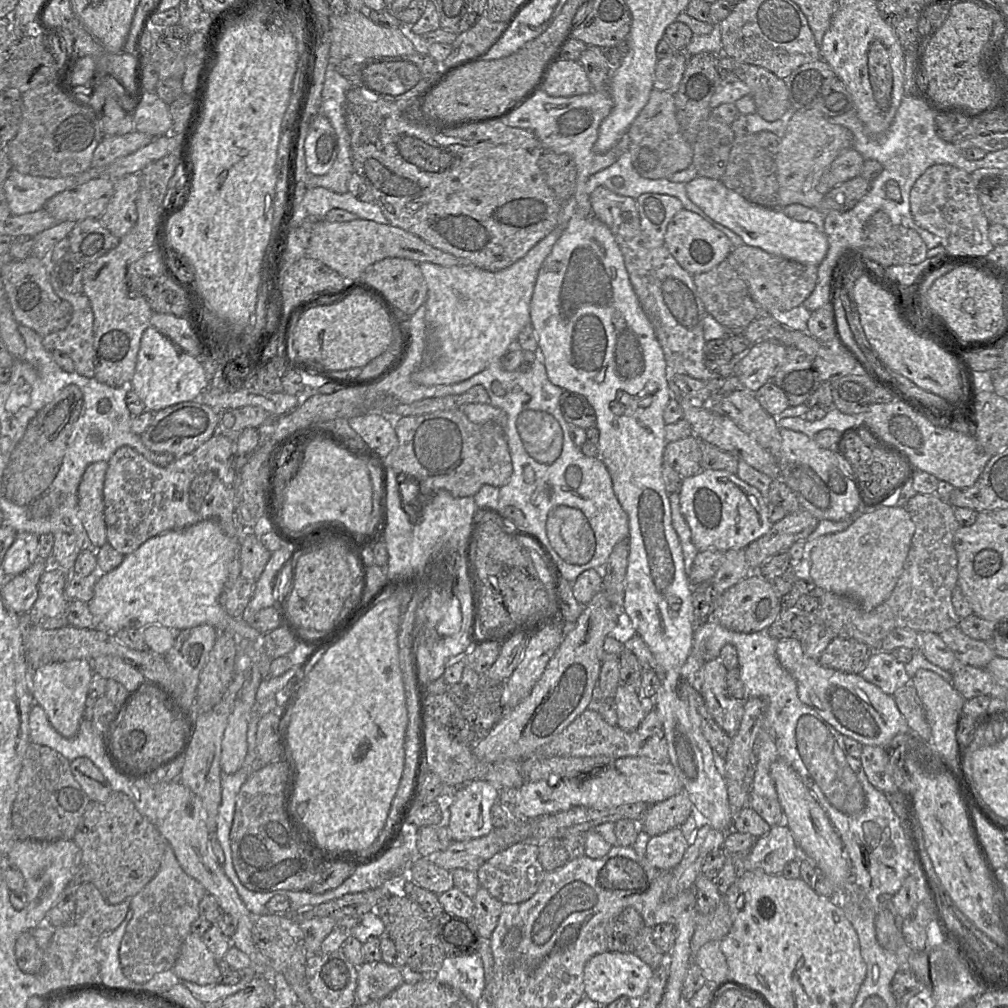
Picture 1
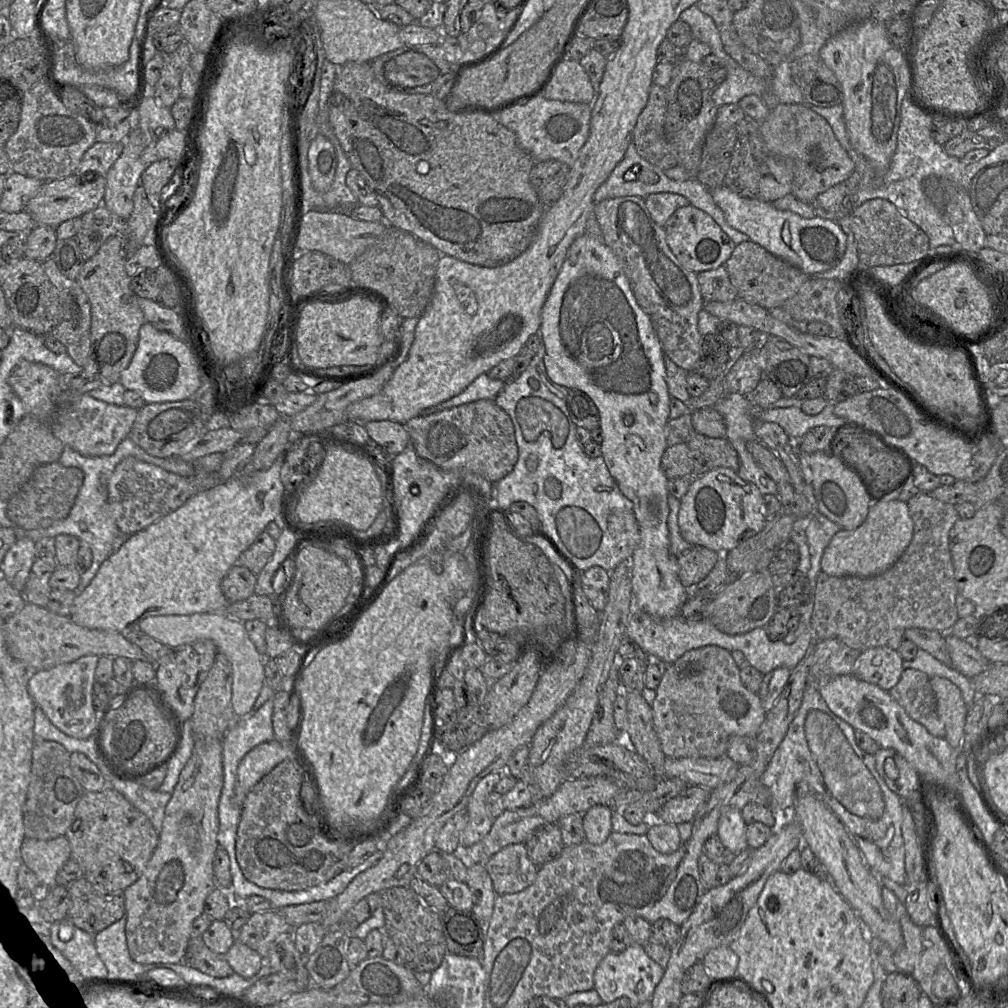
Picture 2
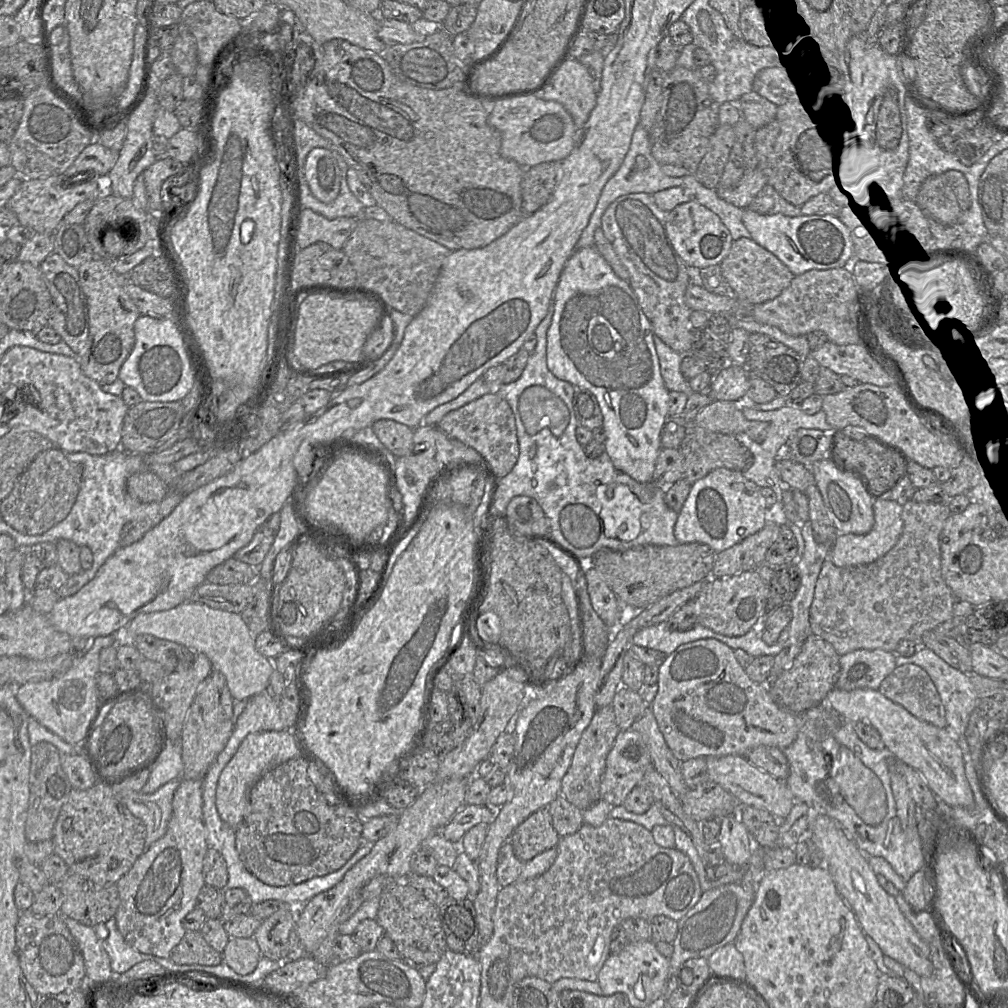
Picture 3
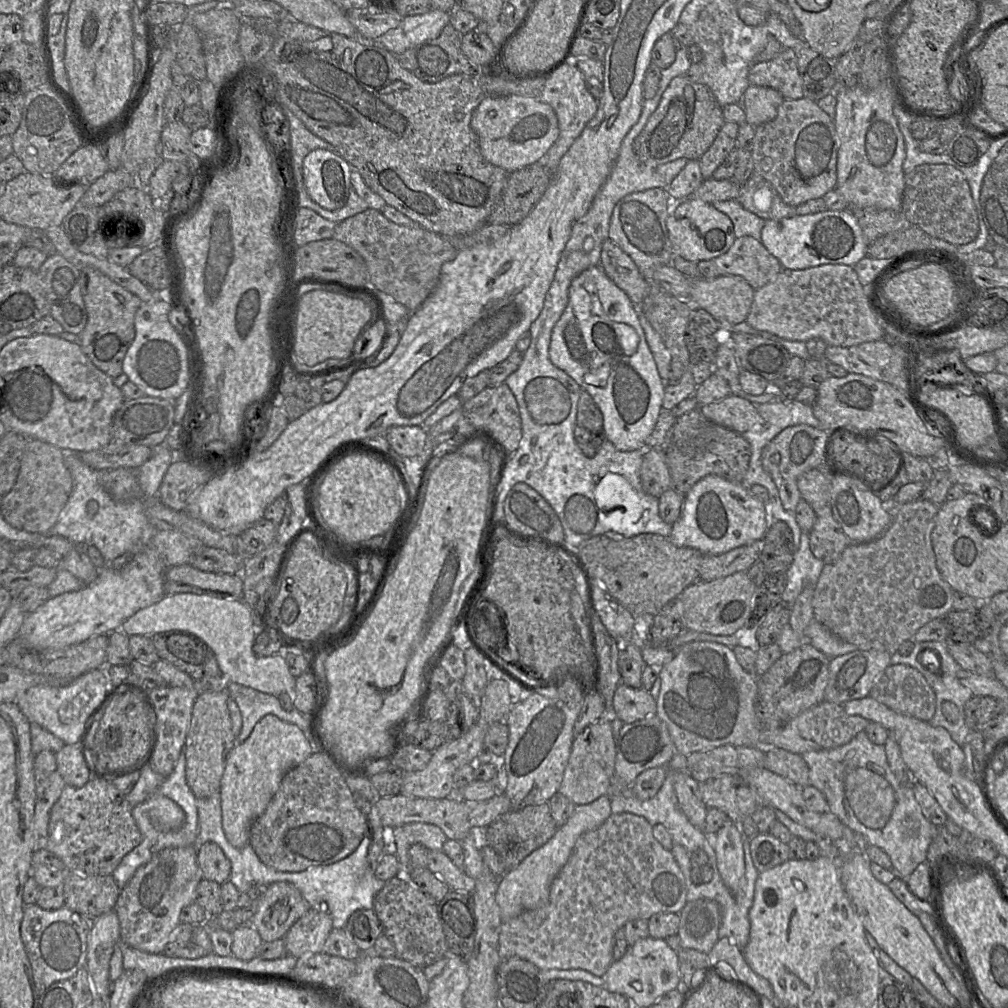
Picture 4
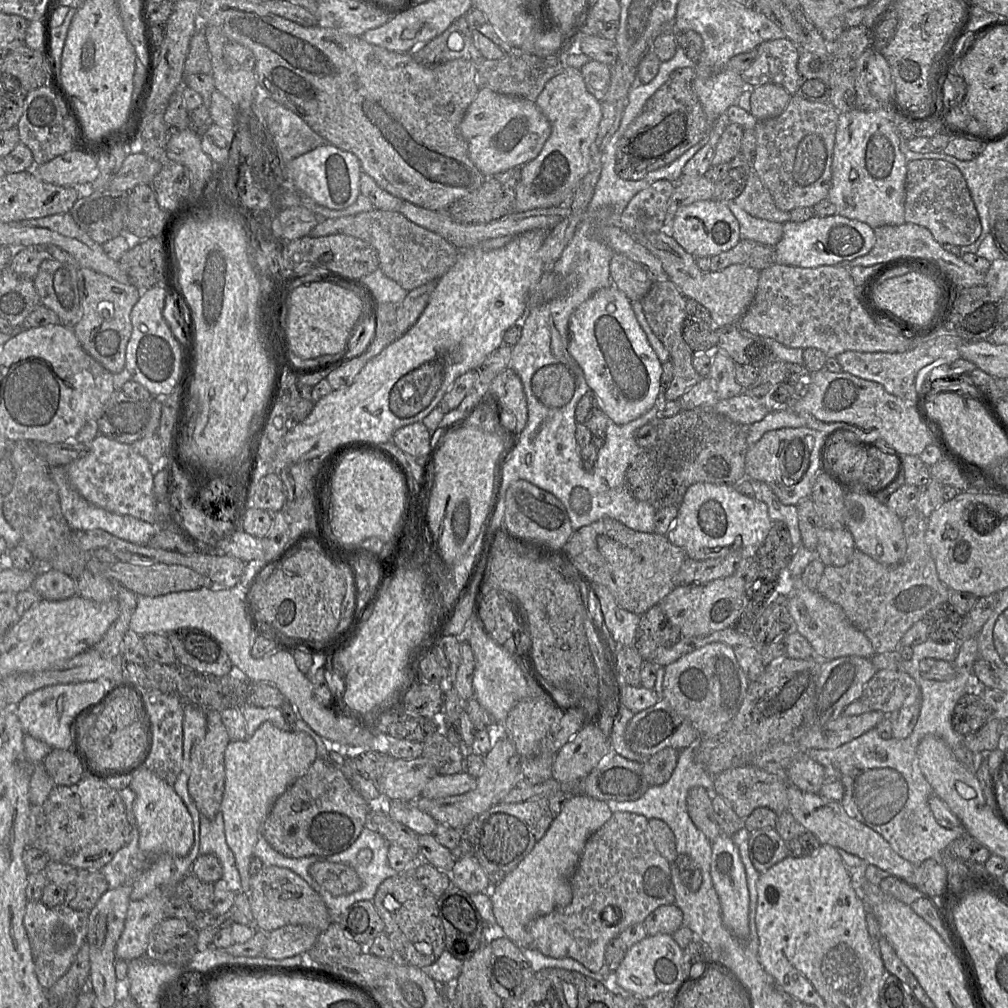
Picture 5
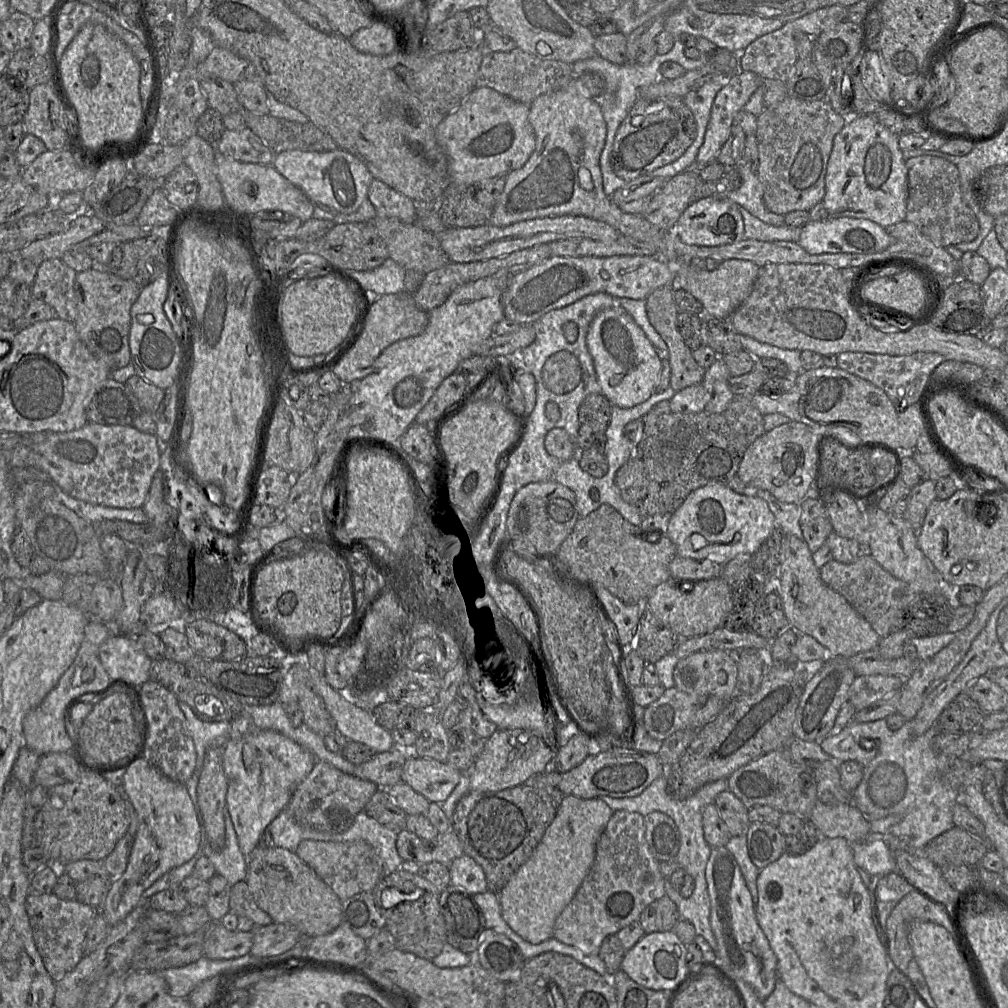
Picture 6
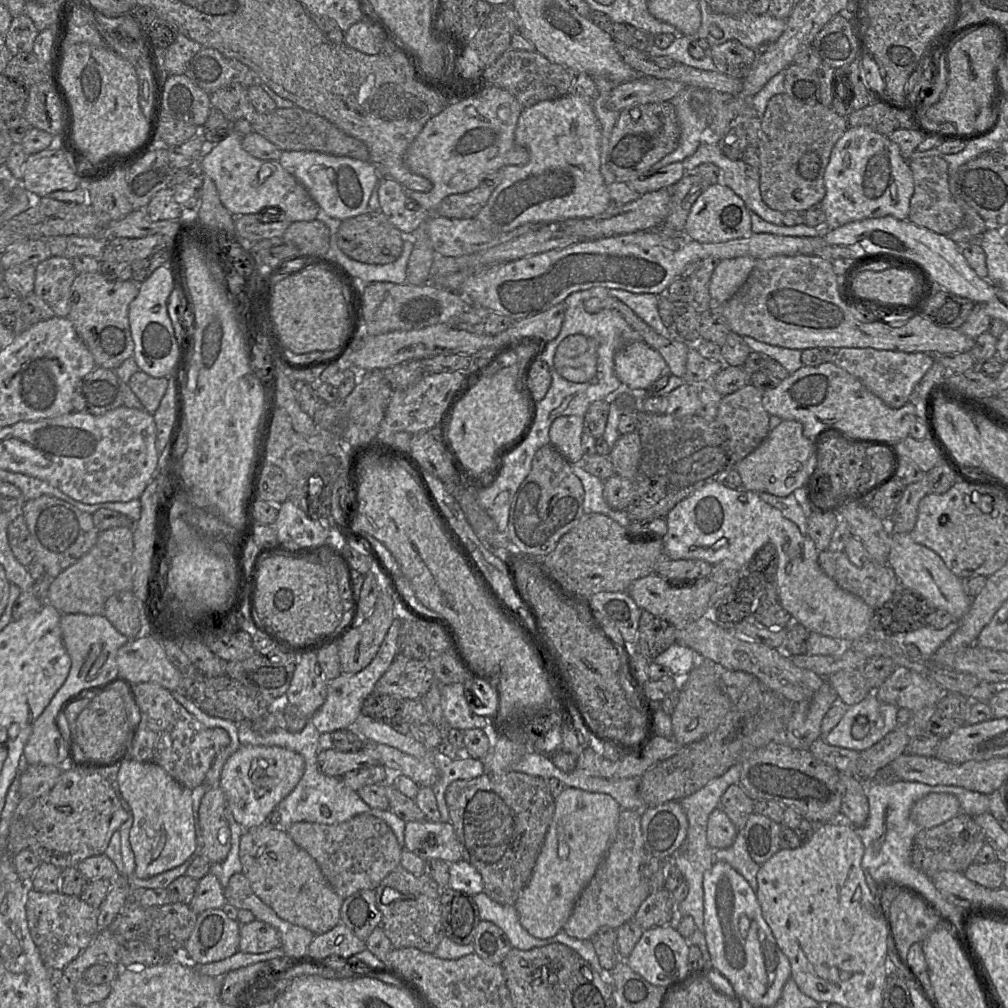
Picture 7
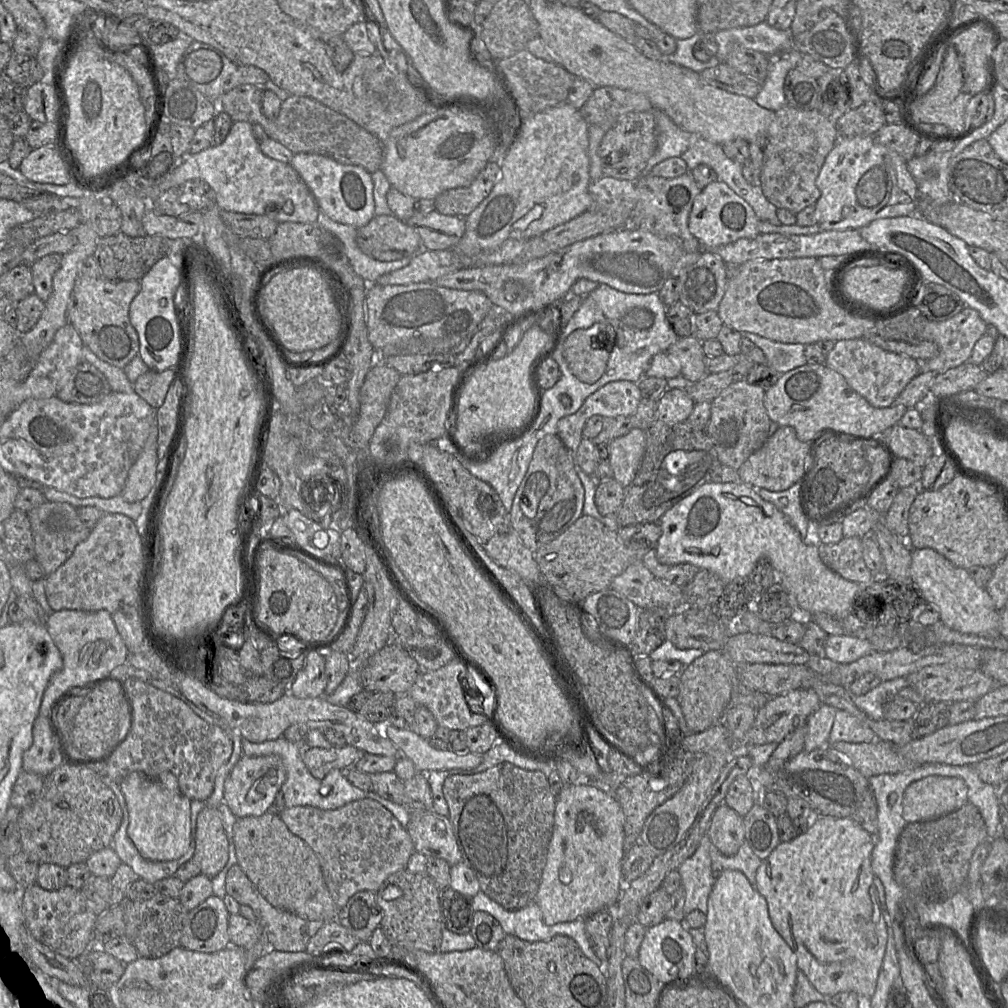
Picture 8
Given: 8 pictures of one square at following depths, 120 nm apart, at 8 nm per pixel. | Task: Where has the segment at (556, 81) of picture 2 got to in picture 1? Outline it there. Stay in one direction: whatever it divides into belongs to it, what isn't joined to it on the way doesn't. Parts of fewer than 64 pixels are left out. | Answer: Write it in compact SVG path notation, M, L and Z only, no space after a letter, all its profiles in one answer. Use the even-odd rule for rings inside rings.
M560 60L550 70L544 92L552 97L572 97L593 91L579 61Z

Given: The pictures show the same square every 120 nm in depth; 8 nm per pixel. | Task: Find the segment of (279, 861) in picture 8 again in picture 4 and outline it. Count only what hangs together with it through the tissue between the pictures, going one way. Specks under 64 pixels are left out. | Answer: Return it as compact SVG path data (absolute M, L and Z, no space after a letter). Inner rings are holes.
M275 882L261 890L256 913L249 924L256 929L262 941L275 941L283 938L310 908L293 884Z

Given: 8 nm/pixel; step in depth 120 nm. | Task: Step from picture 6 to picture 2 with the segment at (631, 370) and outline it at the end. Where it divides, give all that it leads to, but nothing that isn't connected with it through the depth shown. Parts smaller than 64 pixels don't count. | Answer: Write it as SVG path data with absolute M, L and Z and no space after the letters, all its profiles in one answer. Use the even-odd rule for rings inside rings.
M585 232L578 236L569 247L561 269L543 304L539 334L545 346L544 364L550 380L566 388L577 388L582 390L589 395L597 406L600 414L600 429L603 434L603 440L600 444L601 456L604 458L606 466L622 494L633 503L633 511L640 532L640 541L630 559L634 609L641 609L642 611L659 618L679 617L681 609L689 597L688 590L682 585L679 579L677 556L672 555L670 552L670 537L668 529L668 478L661 467L662 455L668 447L667 423L670 410L670 394L666 383L664 353L660 341L655 334L650 318L637 303L630 287L630 283L624 274L617 257L602 239L589 235Z

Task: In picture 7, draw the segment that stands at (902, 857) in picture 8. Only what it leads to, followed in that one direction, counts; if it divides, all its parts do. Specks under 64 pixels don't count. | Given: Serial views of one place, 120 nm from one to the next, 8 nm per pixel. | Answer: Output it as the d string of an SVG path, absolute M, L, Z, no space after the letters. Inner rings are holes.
M961 812L947 822L922 829L915 835L911 847L911 863L930 878L942 871L963 873L974 862L984 844L982 829L972 816Z

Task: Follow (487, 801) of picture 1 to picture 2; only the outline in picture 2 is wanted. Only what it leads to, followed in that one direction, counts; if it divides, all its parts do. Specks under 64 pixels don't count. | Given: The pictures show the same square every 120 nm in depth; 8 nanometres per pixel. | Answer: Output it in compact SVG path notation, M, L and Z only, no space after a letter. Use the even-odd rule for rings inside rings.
M490 773L476 785L466 806L468 822L459 836L459 845L469 847L480 841L490 831L493 819L488 815L485 802L501 779L502 773Z

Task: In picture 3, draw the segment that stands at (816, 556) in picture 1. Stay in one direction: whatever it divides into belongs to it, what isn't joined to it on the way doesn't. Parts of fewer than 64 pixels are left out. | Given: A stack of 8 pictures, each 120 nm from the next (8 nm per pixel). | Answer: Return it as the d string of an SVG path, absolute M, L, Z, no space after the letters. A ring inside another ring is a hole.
M885 496L877 497L874 501L874 526L866 534L839 534L834 541L829 558L839 567L862 565L874 562L889 552L899 540L903 531L902 520L903 505L899 502L889 500Z

